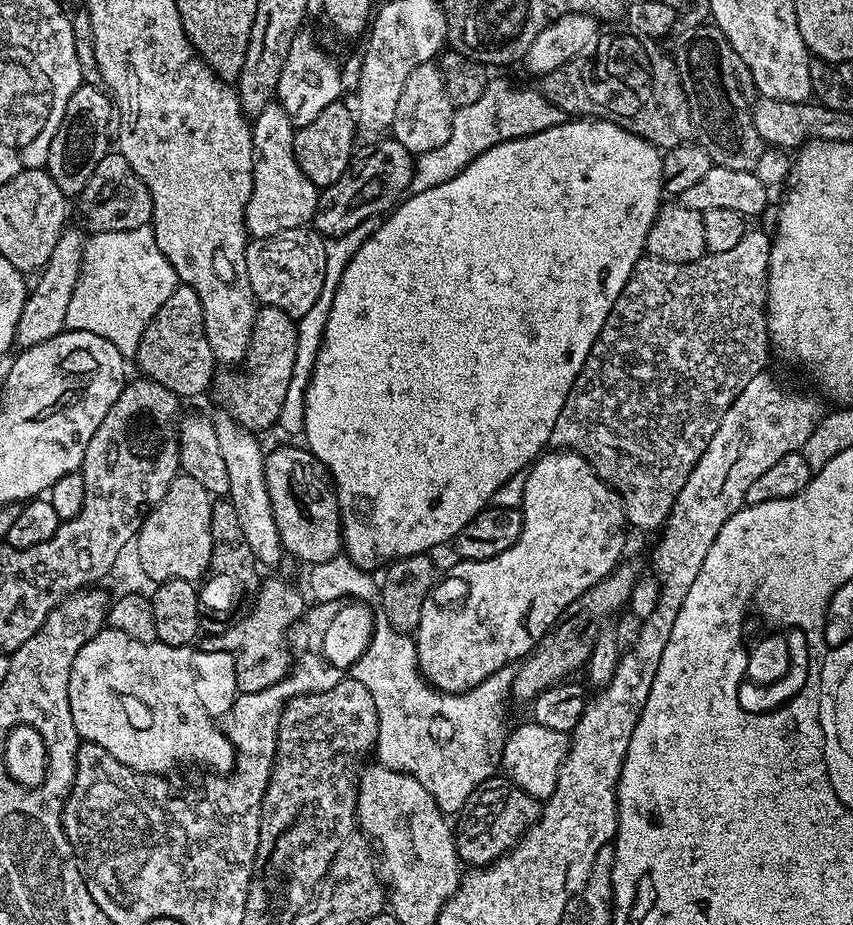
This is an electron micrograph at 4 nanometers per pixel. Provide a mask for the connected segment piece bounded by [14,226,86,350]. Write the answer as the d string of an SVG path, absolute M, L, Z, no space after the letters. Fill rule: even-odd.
M65 227L64 233L58 238L58 246L54 246L54 254L50 254L46 266L35 277L36 289L33 287L27 293L16 328L14 344L17 349L23 350L38 342L46 342L65 331L66 310L70 307L70 298L74 295L74 286L80 277L86 239L85 233L79 227L72 227Z

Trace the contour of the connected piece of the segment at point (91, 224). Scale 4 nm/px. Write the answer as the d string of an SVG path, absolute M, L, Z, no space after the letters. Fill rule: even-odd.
M110 150L102 158L102 162L98 162L94 174L90 174L90 182L78 197L78 203L80 212L84 215L83 227L92 234L138 230L149 227L152 222L150 190L146 190L142 178L134 174L130 162L126 162L126 158L119 150Z

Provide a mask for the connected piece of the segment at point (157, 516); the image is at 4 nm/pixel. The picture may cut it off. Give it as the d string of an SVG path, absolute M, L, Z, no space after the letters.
M178 474L166 490L166 498L158 502L144 516L144 524L136 535L139 561L142 569L159 582L166 580L199 581L207 573L212 539L210 538L210 514L214 500L206 486L189 476Z

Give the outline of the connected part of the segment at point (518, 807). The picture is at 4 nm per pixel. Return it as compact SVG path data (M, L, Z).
M497 774L485 784L479 784L460 809L460 821L454 824L456 850L461 861L468 866L483 866L505 856L540 817L541 807L541 801L523 792L503 775Z

